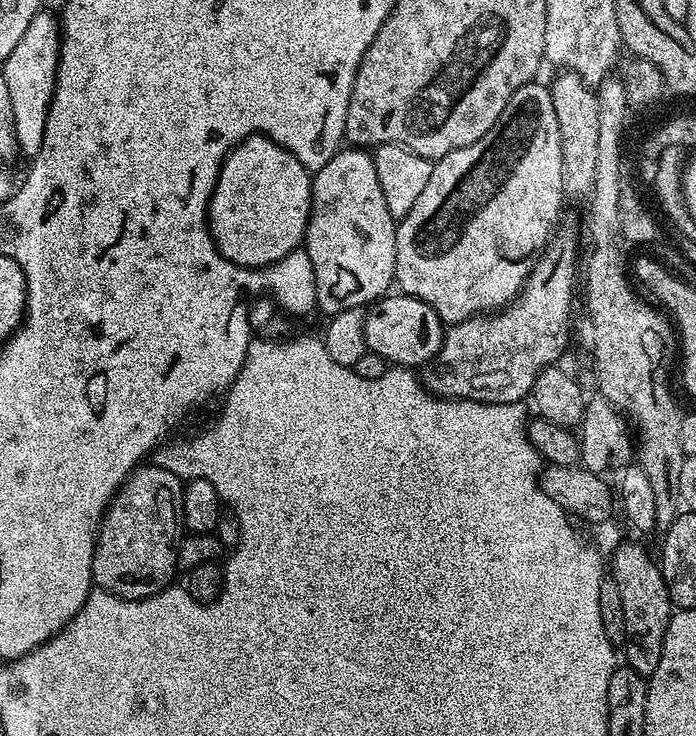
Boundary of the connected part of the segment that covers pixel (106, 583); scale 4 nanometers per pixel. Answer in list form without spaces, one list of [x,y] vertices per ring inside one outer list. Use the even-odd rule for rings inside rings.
[[[137,467],[112,497],[100,521],[92,567],[97,589],[127,600],[144,600],[169,587],[180,559],[178,537],[184,523],[184,484],[170,470],[144,467]]]

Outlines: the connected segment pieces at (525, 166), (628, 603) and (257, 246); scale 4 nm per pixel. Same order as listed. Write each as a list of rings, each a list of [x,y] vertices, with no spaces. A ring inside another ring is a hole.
[[[540,82],[524,84],[512,95],[510,102],[506,102],[506,110],[502,110],[498,122],[494,122],[494,126],[490,126],[490,130],[486,130],[486,134],[482,134],[478,142],[462,146],[433,163],[430,182],[426,182],[426,190],[422,190],[418,202],[414,202],[414,210],[410,210],[410,214],[406,214],[396,225],[395,283],[398,288],[400,284],[399,291],[403,295],[426,302],[448,326],[468,320],[472,316],[495,313],[511,304],[526,287],[534,257],[543,252],[545,244],[551,240],[562,219],[560,207],[564,204],[564,196],[566,197],[562,134],[559,133],[558,114],[555,113],[554,102],[551,100],[549,89],[545,85],[543,88]]]
[[[620,544],[616,548],[616,553],[612,556],[612,572],[610,568],[610,578],[618,586],[618,592],[622,594],[622,611],[626,614],[626,634],[627,643],[632,644],[629,650],[629,660],[626,660],[627,667],[633,668],[639,676],[649,677],[652,671],[658,666],[662,658],[662,646],[666,638],[668,623],[674,611],[674,605],[668,587],[664,581],[664,574],[660,571],[660,565],[640,544]]]
[[[256,133],[236,145],[220,165],[212,200],[208,203],[208,231],[216,249],[230,262],[243,268],[265,268],[303,245],[311,213],[312,176],[308,169],[269,136]]]

